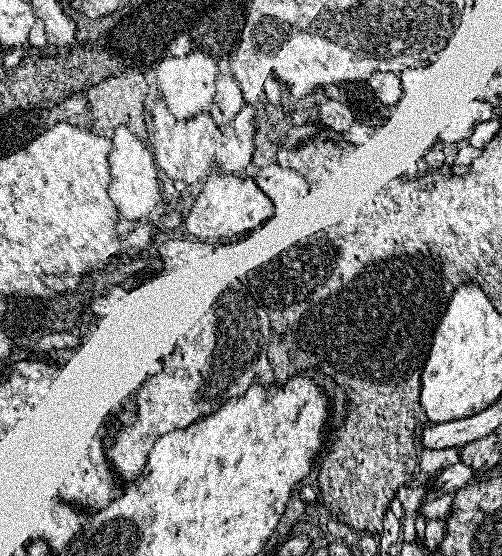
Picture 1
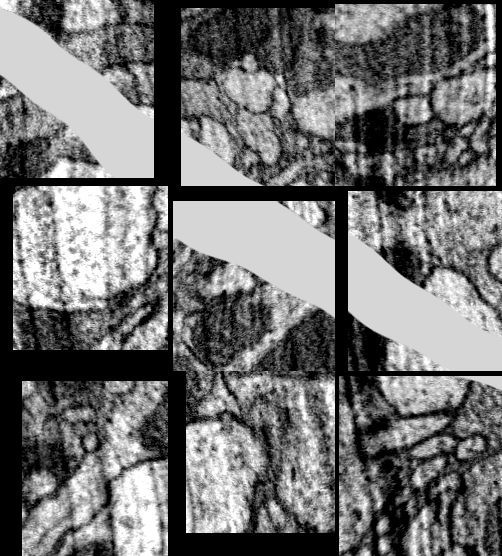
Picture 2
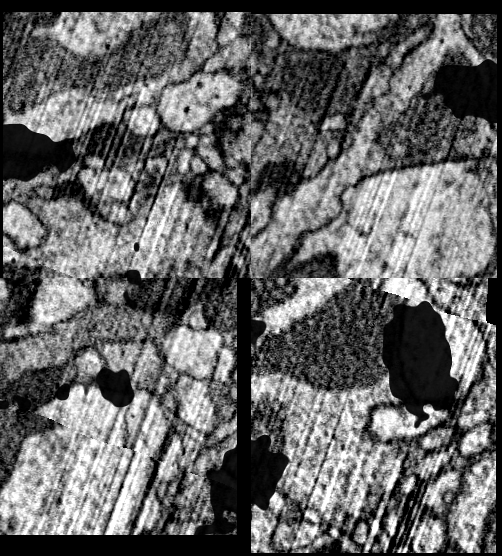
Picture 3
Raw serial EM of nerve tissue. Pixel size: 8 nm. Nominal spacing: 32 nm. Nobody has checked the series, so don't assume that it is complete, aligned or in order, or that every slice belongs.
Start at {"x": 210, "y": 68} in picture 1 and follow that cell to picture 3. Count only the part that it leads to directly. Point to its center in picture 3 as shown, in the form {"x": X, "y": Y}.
{"x": 193, "y": 354}

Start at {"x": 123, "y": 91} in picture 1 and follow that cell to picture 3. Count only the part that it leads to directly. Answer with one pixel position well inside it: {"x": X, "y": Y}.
{"x": 131, "y": 366}

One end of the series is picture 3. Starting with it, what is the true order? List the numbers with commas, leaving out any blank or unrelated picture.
3, 2, 1

